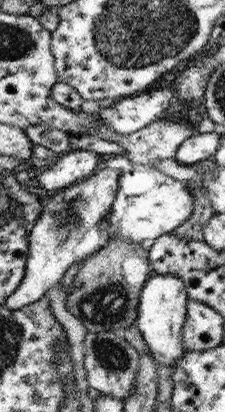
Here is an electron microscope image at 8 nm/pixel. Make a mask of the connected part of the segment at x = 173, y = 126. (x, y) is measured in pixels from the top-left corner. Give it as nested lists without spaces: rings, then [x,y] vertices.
[[[155,119],[148,126],[133,132],[132,134],[122,134],[116,132],[112,127],[98,127],[97,134],[103,139],[112,142],[119,142],[127,152],[128,167],[131,165],[148,165],[154,167],[157,162],[167,159],[175,159],[179,146],[192,136],[192,124],[188,121],[169,119]]]

